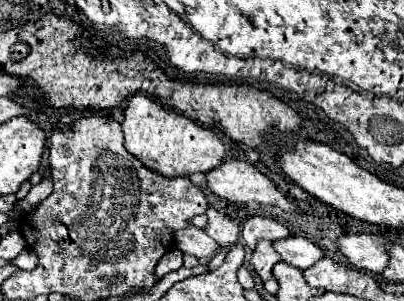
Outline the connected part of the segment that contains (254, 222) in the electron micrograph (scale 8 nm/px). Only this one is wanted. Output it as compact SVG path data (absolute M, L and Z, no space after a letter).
M253 216L243 224L243 232L241 232L245 244L255 250L255 242L259 238L265 240L279 240L279 238L287 238L289 236L289 228L285 224L281 224L275 218L265 218L265 216Z

